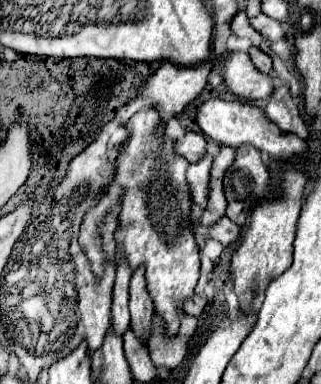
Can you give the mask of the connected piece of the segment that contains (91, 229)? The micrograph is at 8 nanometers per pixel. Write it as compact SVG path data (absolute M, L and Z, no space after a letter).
M153 109L139 111L137 115L131 117L127 127L131 131L131 139L127 141L127 147L119 155L117 175L113 179L115 183L111 183L107 197L103 197L85 215L79 243L87 251L87 257L91 259L93 273L101 275L105 259L103 259L97 223L99 219L103 219L103 215L115 203L115 199L121 197L123 209L119 213L119 229L115 233L117 249L121 249L123 245L123 251L131 261L131 269L139 267L141 263L147 265L145 279L155 311L165 319L167 333L175 335L179 329L177 309L183 307L185 297L193 295L193 289L199 279L199 249L191 233L191 223L189 223L191 195L185 181L185 171L189 163L183 157L175 155L173 139L169 139L167 135L161 137L155 135L155 129L159 127L157 111Z

